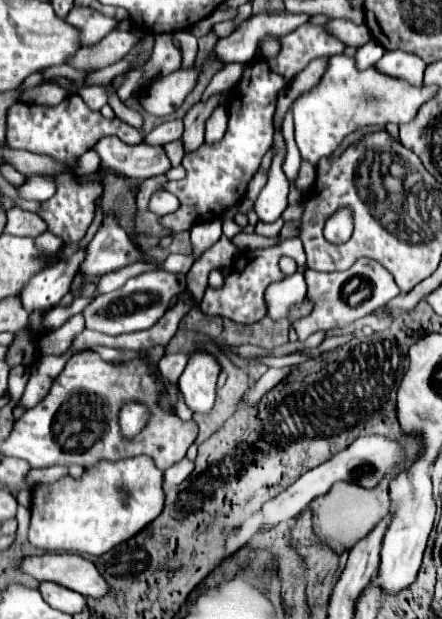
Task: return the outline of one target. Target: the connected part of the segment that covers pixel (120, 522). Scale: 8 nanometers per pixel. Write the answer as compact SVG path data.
M133 456L127 460L99 460L91 468L85 468L81 478L63 476L53 484L39 484L31 490L31 526L29 526L29 542L35 548L45 548L49 552L85 552L93 556L101 556L109 552L109 548L125 542L129 536L135 536L145 524L153 522L165 506L163 494L163 472L155 466L151 458Z

